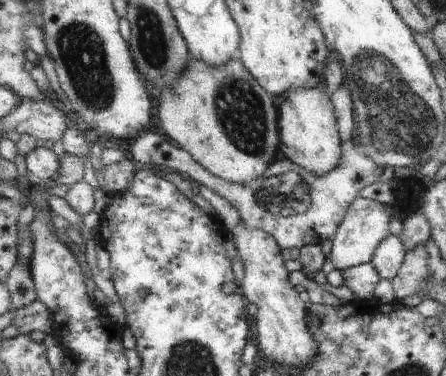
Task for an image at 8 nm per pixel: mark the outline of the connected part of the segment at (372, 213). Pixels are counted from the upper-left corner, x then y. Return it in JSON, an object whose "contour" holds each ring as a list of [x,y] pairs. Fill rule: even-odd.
{"contour":[[[359,196],[348,209],[344,222],[341,224],[332,242],[329,256],[329,268],[339,271],[348,270],[364,263],[371,263],[379,246],[391,235],[391,221],[393,216],[388,214],[387,205],[375,200]]]}

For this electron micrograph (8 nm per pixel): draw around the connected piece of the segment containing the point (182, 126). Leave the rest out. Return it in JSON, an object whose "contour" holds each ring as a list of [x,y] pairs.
{"contour":[[[191,54],[190,64],[182,78],[157,97],[160,123],[167,137],[189,152],[208,172],[226,182],[248,184],[265,177],[269,166],[281,156],[276,98],[259,85],[241,61],[235,60],[225,67],[212,68]]]}

